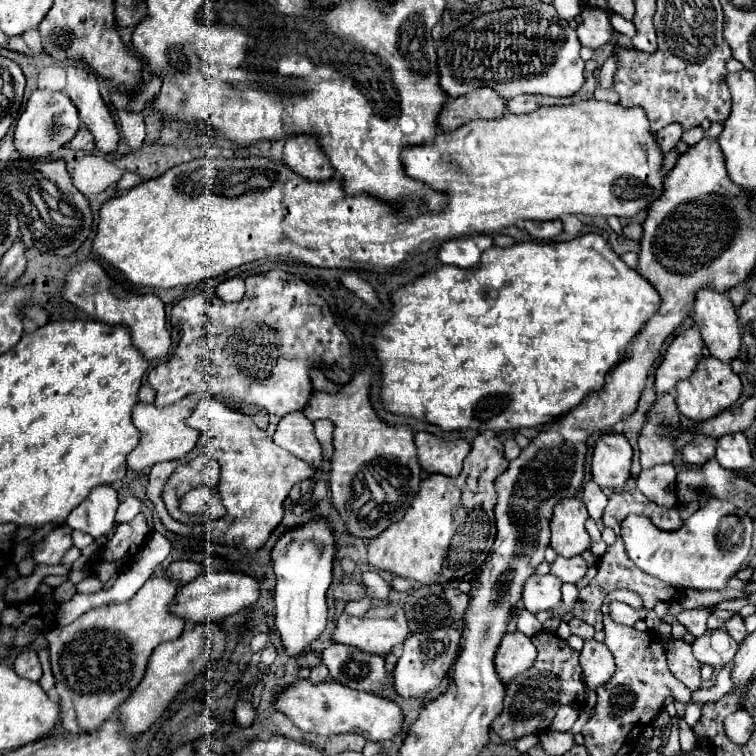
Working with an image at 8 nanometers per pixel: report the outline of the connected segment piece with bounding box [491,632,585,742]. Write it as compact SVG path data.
M547 632L531 636L531 642L537 648L537 660L527 672L519 674L507 684L503 710L491 724L491 730L499 734L505 742L515 742L525 734L541 734L549 728L555 712L563 704L581 708L585 702L585 684L581 680L579 652L571 650L567 642L559 636Z

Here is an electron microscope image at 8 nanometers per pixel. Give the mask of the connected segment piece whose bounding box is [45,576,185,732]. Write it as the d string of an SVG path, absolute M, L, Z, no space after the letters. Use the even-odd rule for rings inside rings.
M153 576L153 580L147 580L131 600L93 608L69 626L55 626L45 632L63 716L65 706L71 704L83 732L91 732L115 714L119 704L141 682L147 660L161 642L181 636L185 622L169 612L177 588L179 584L171 578Z

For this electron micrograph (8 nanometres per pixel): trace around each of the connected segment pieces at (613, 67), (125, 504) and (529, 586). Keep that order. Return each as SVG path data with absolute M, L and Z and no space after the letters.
M609 56L609 60L603 64L603 68L599 70L599 86L601 88L611 88L613 86L613 76L617 72L617 64L613 60L613 56Z
M129 496L129 498L125 498L125 500L119 504L119 508L117 508L117 516L115 516L115 524L131 522L139 512L141 512L141 500Z
M533 574L525 586L523 586L523 604L529 612L541 612L541 610L551 610L555 604L561 602L561 580L557 576L547 574L539 576Z

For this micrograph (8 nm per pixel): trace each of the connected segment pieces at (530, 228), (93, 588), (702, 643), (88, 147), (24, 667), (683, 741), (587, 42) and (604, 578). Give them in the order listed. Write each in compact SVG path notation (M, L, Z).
M549 220L549 222L525 222L525 230L527 230L533 238L547 240L547 238L555 238L555 236L563 230L563 224L561 224L561 220Z
M87 576L77 584L77 592L97 592L101 588L103 588L103 584L95 576Z
M721 626L717 630L707 630L703 636L695 638L691 648L693 656L701 664L709 664L719 670L733 660L735 652L739 650L739 644L725 632L725 626Z
M79 130L75 140L71 140L71 148L73 150L83 150L83 152L91 152L95 148L95 140L93 134L89 130Z
M25 650L25 652L21 652L21 654L17 656L13 668L15 668L15 672L17 672L21 678L27 678L27 680L33 680L33 682L37 682L37 680L41 678L41 674L43 674L35 650Z
M679 719L678 727L681 749L684 752L695 749L695 746L697 745L697 738L695 738L692 728L683 719Z
M585 8L581 16L583 16L583 22L577 26L577 36L583 46L597 50L611 40L613 26L611 26L609 14L605 14L605 10Z
M621 542L615 544L615 546L609 546L609 548L607 548L607 556L603 556L603 558L597 562L597 576L595 576L585 588L579 590L579 598L577 598L575 606L569 608L567 612L573 614L573 616L579 618L579 620L591 624L595 630L603 630L601 604L603 604L603 600L607 598L607 594L613 592L613 590L619 590L619 588L631 588L631 590L639 592L639 578L645 578L645 584L647 584L647 574L645 574L643 570L639 570L639 568L633 564L633 560L627 558L625 546L623 546Z

